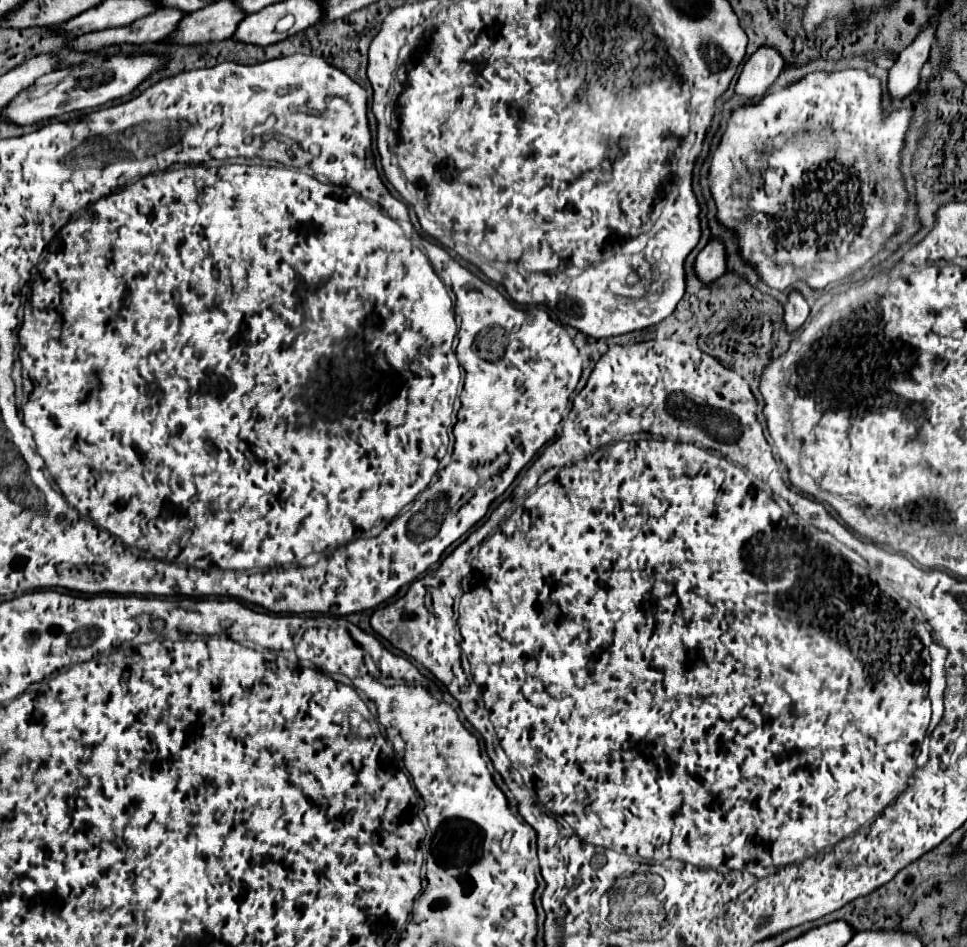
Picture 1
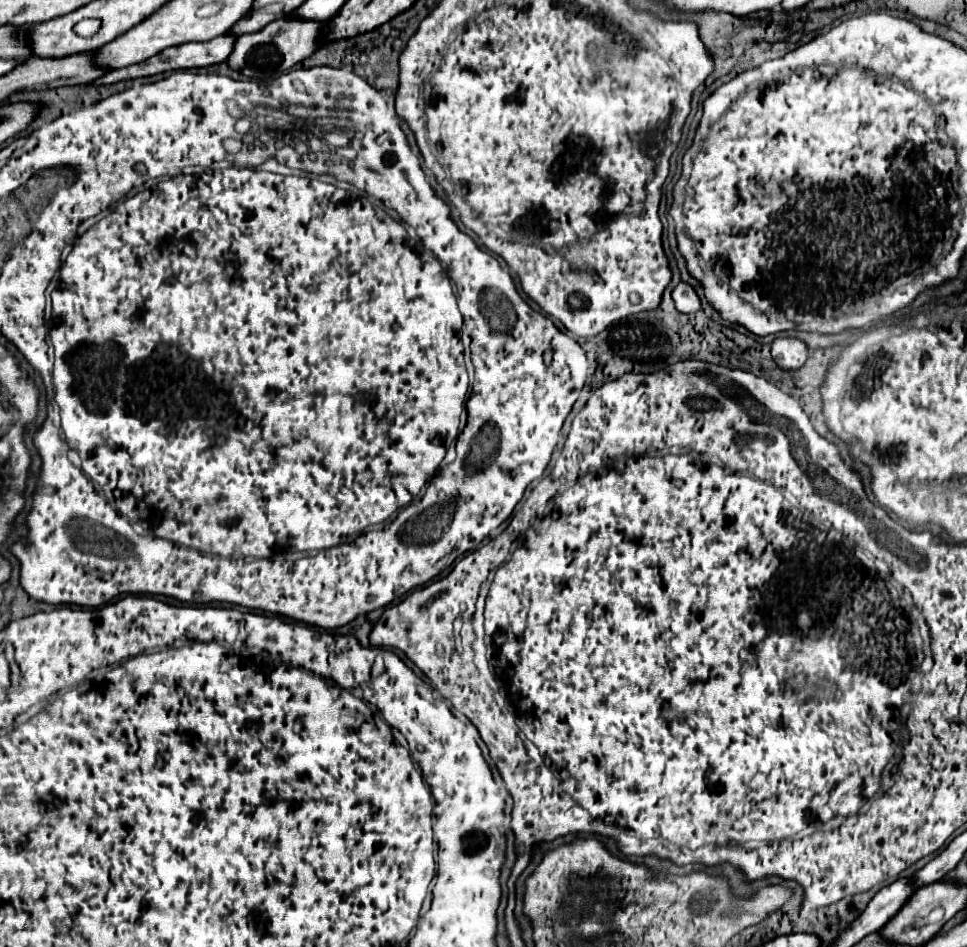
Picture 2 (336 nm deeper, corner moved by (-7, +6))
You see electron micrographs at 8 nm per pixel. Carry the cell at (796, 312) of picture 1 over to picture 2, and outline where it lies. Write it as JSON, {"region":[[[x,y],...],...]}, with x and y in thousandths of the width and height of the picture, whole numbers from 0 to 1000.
{"region":[[[800,358],[798,362],[798,379],[811,392],[827,390],[836,379],[836,366],[825,358]]]}

